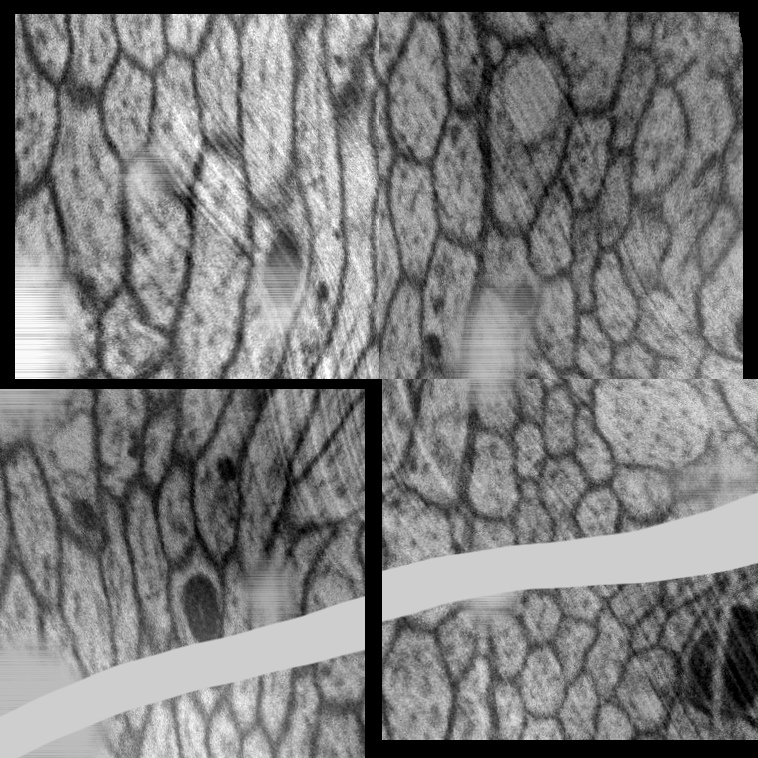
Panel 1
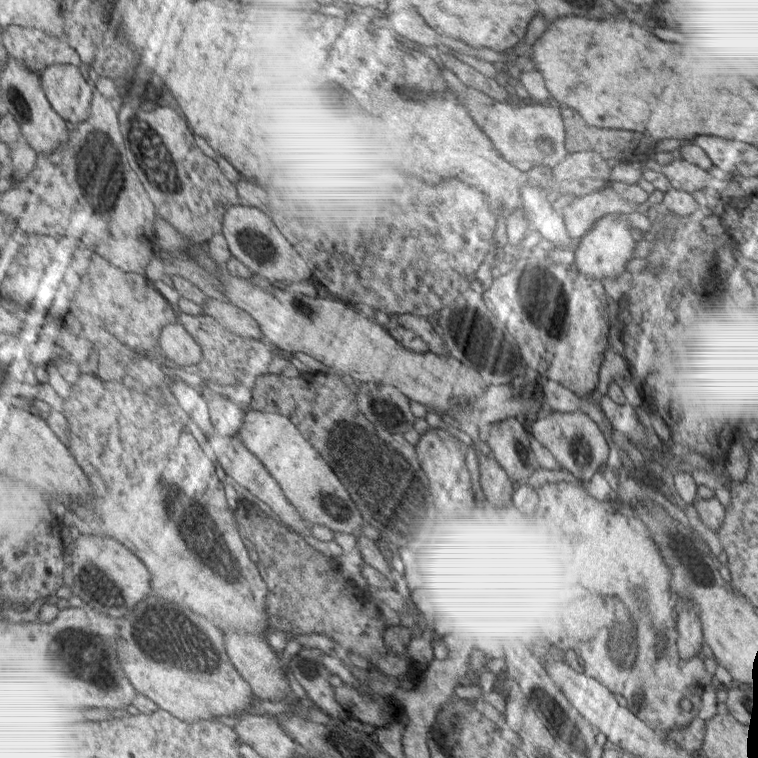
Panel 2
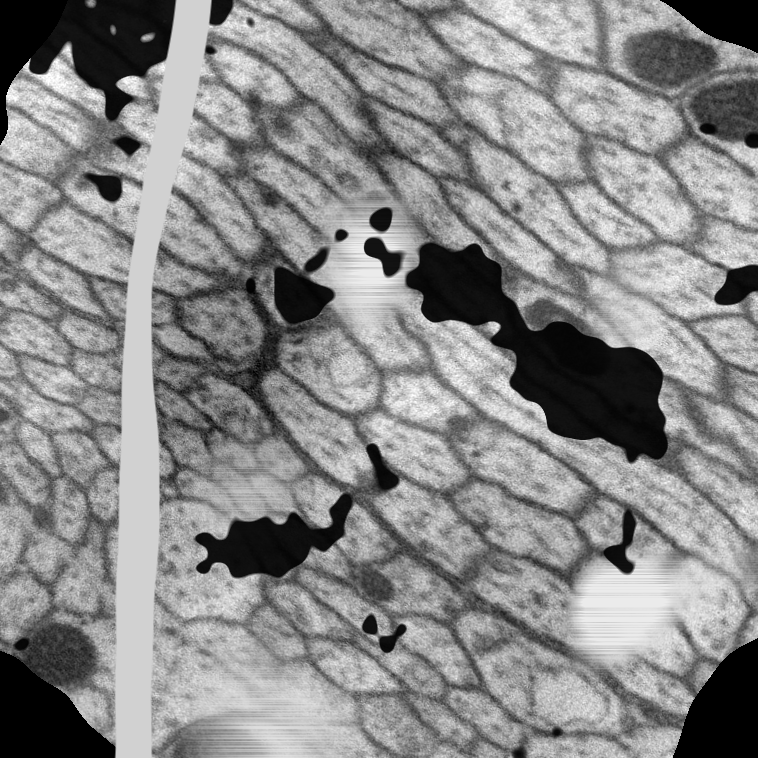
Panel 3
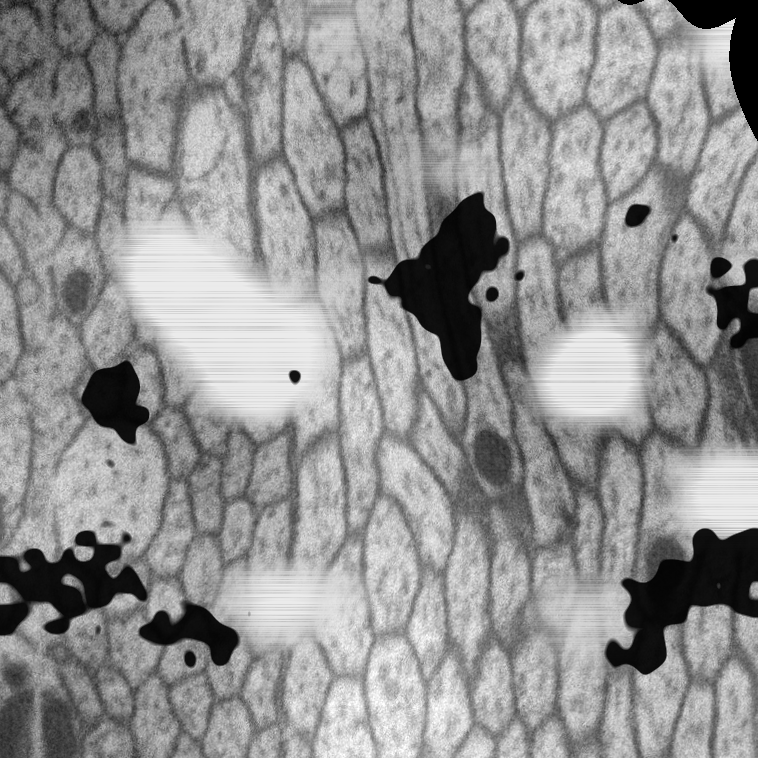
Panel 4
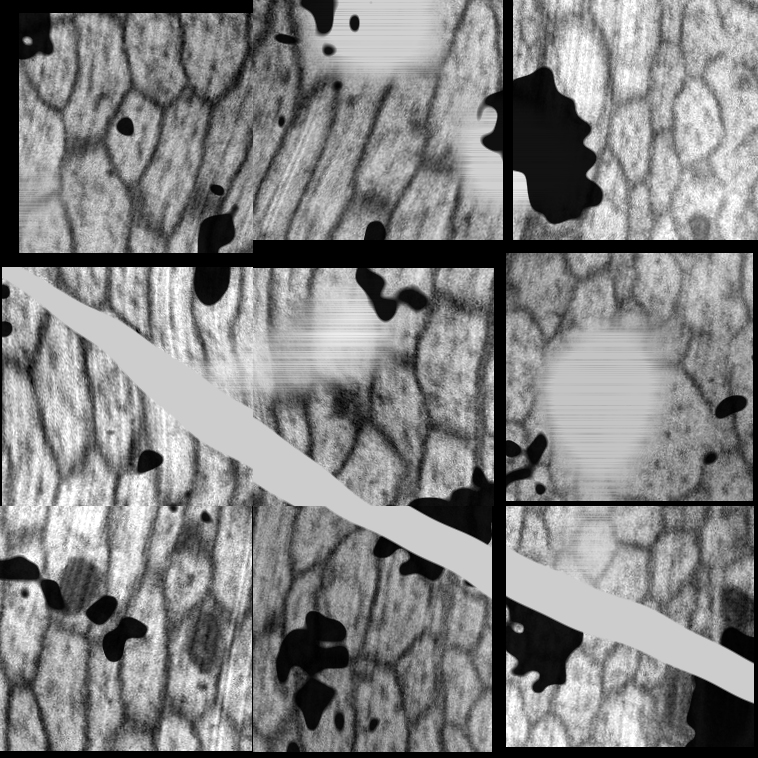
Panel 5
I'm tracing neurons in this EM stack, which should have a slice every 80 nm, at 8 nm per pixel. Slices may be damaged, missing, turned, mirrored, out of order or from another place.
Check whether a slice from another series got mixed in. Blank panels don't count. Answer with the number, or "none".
2

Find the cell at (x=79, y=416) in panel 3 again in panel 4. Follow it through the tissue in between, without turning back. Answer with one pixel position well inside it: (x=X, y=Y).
(x=157, y=729)

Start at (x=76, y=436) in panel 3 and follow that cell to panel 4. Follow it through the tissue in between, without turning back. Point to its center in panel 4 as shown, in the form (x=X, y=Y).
(x=135, y=647)

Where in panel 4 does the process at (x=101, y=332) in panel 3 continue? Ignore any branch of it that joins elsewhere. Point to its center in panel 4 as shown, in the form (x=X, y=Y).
(x=261, y=692)

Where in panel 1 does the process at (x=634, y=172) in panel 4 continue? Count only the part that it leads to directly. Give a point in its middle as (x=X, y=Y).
(x=124, y=99)

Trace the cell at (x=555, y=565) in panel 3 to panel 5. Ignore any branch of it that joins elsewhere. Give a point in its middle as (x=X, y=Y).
(x=419, y=223)

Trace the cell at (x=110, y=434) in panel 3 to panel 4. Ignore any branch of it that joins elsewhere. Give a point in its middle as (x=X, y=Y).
(x=167, y=606)

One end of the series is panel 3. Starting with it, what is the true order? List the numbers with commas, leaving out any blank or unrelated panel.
3, 1, 5, 4

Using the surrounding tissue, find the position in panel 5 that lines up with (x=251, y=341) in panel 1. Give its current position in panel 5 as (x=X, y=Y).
(x=207, y=346)

